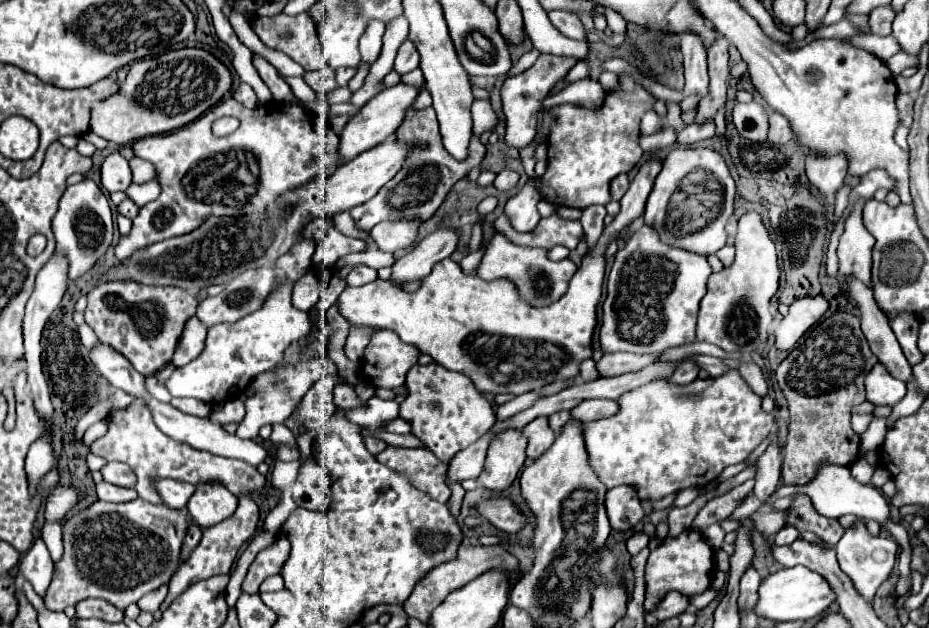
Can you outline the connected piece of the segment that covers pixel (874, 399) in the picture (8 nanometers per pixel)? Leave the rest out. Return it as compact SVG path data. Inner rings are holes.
M876 363L876 367L866 375L866 399L874 407L882 405L894 407L904 395L906 395L904 383L892 379L892 375L888 375L884 365Z

